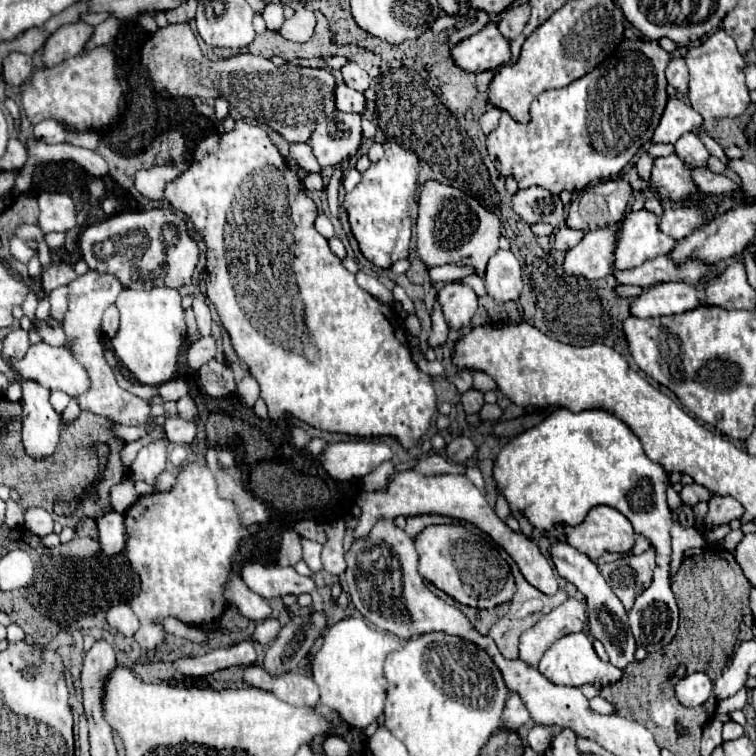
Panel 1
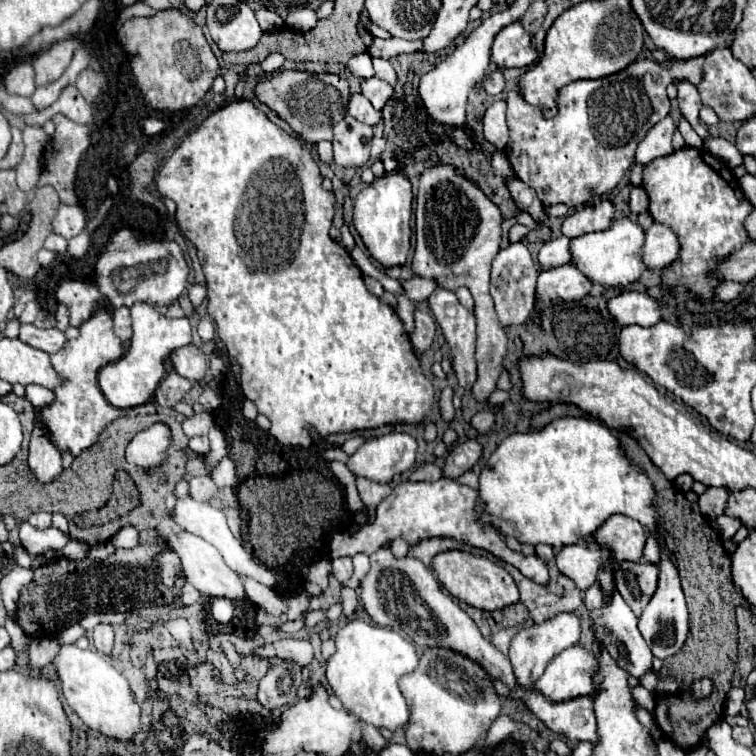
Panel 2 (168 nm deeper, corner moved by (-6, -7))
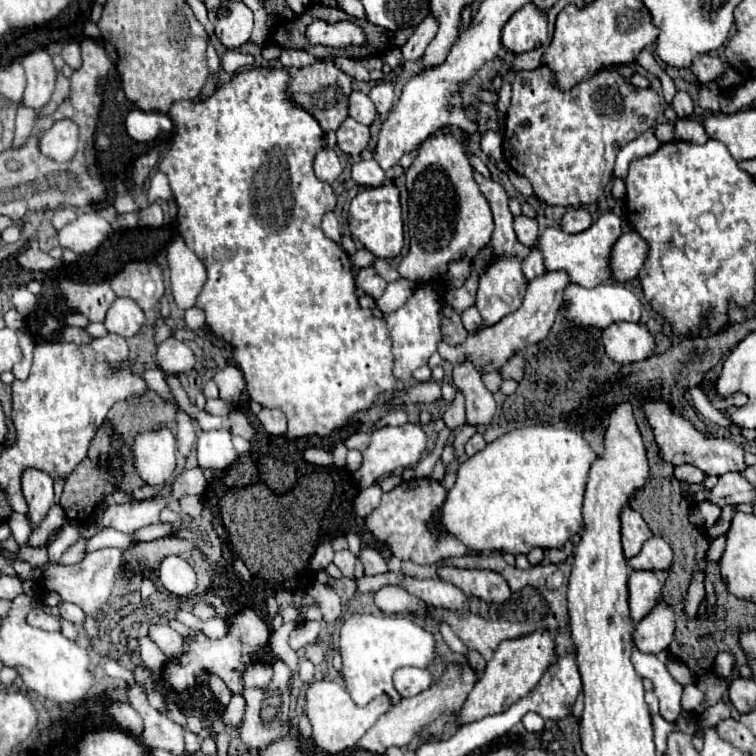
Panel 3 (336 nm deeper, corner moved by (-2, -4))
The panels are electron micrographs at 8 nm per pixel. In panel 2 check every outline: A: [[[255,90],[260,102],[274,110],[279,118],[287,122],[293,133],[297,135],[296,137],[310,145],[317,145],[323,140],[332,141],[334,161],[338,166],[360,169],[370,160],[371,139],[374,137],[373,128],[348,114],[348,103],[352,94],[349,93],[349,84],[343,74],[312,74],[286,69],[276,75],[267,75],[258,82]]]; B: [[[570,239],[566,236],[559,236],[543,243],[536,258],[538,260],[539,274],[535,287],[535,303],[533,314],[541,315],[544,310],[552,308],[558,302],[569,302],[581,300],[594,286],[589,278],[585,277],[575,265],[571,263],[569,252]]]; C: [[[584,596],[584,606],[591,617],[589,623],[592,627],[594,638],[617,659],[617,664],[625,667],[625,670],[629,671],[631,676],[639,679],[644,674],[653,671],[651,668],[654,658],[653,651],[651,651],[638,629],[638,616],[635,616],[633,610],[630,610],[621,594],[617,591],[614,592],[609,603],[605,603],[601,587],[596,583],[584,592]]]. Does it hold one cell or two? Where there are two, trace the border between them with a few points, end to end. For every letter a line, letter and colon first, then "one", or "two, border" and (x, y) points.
A: two, border (347, 112), (333, 127), (332, 140)
B: two, border (569, 264), (565, 263), (557, 267), (539, 270)
C: one

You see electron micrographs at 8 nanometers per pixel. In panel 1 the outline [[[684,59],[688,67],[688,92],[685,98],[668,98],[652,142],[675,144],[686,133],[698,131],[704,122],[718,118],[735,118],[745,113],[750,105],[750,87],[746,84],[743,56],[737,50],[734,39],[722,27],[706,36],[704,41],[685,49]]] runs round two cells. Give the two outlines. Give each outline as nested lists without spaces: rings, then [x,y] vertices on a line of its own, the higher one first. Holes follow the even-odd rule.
[[[720,27],[685,51],[683,56],[690,75],[686,99],[704,122],[743,115],[750,105],[750,87],[744,75],[744,54],[737,50],[734,39]]]
[[[668,98],[659,125],[655,128],[652,142],[675,144],[686,133],[698,131],[704,125],[701,115],[685,98]]]

